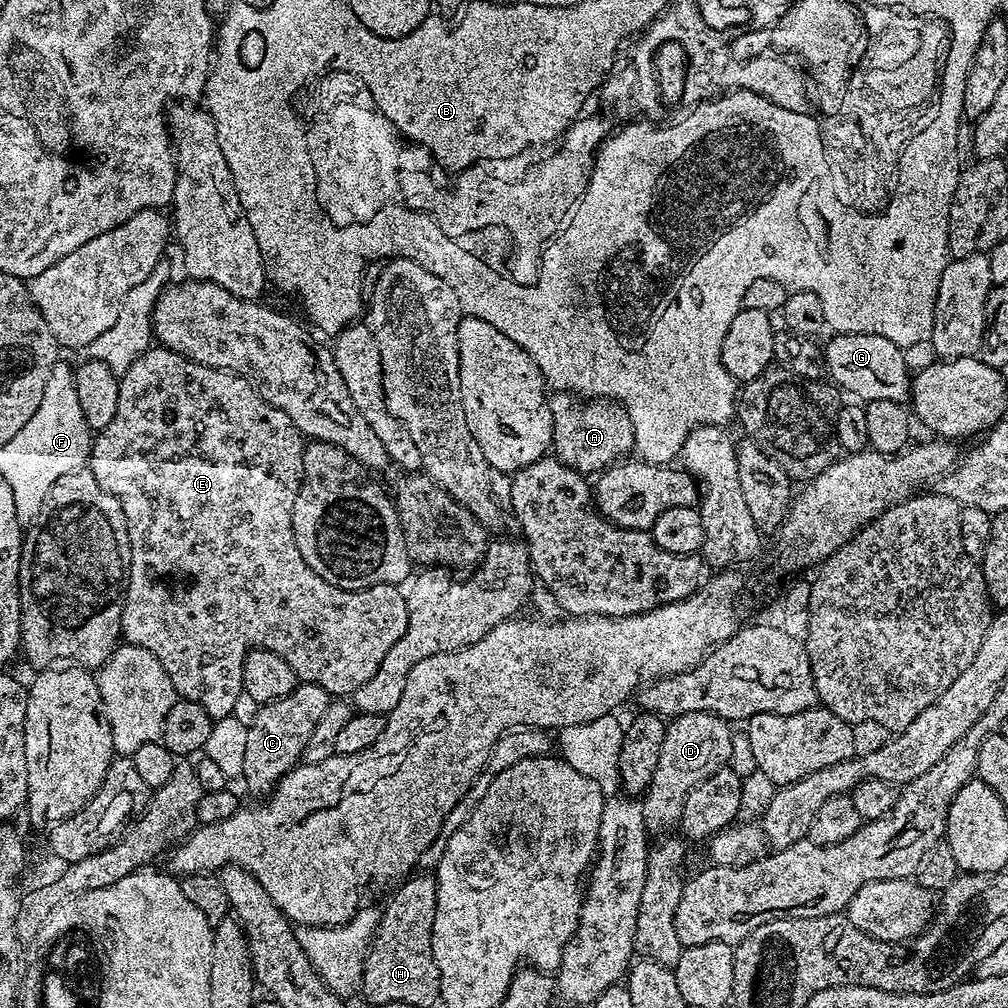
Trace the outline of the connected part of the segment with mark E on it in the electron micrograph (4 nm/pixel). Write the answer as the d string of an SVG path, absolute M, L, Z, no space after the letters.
M163 346L145 349L133 364L123 371L119 382L118 410L114 410L114 418L105 428L95 433L86 467L94 474L94 478L98 478L98 486L102 486L106 494L114 494L126 518L128 578L124 590L124 609L120 615L123 639L129 644L150 650L150 654L154 654L154 658L162 662L162 670L170 674L170 682L177 697L198 702L198 706L202 706L202 710L206 710L206 714L210 714L213 721L232 715L234 702L244 690L244 659L254 648L265 648L278 654L278 658L285 660L294 670L297 681L322 686L322 690L326 690L332 698L351 697L352 693L358 690L358 686L374 678L378 666L382 666L382 658L386 658L386 654L390 654L390 649L394 647L394 642L398 642L398 638L406 634L406 595L394 584L370 586L357 592L342 590L326 582L318 574L314 574L310 566L306 566L294 542L292 529L292 507L300 489L306 440L294 426L292 419L282 414L282 410L270 406L270 402L262 399L241 376L202 366Z

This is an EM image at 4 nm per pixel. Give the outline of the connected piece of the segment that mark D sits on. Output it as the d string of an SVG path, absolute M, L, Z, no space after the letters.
M709 712L682 714L665 727L658 770L654 770L654 778L642 797L649 833L671 833L679 825L682 808L692 788L731 761L728 759L732 756L732 728L729 721Z

